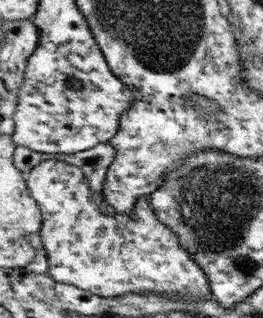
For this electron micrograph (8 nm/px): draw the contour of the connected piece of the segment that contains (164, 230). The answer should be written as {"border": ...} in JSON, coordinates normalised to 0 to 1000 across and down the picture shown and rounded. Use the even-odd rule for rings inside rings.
{"border":[[[183,500],[179,506],[156,509],[137,528],[125,528],[103,547],[103,566],[110,569],[110,588],[125,607],[125,619],[156,642],[171,701],[163,704],[160,723],[148,736],[163,745],[171,758],[175,780],[186,786],[190,830],[183,862],[209,874],[221,887],[243,893],[270,893],[274,899],[293,899],[297,906],[316,906],[319,912],[342,912],[357,925],[376,925],[380,931],[399,931],[403,937],[422,937],[422,931],[456,931],[464,925],[483,925],[483,918],[555,918],[574,912],[574,918],[597,918],[597,925],[627,925],[643,937],[665,937],[665,931],[688,931],[688,937],[795,937],[798,934],[798,896],[791,868],[738,821],[734,805],[719,802],[719,792],[703,780],[688,777],[677,764],[677,736],[658,730],[658,720],[631,711],[620,695],[597,686],[597,670],[582,664],[574,635],[567,635],[563,616],[536,616],[517,626],[506,676],[475,676],[471,670],[452,670],[449,657],[418,642],[407,626],[392,626],[392,616],[350,585],[338,557],[300,522],[259,516],[259,509]]]}

